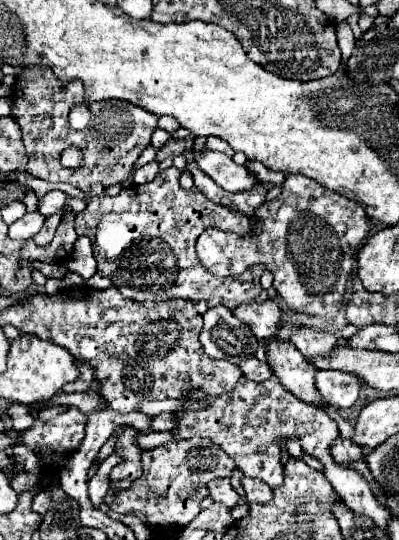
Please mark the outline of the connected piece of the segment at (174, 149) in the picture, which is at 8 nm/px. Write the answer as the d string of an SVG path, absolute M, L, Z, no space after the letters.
M192 137L190 139L168 139L166 141L166 145L164 147L160 147L158 149L158 153L156 153L156 161L164 161L166 157L174 157L174 155L180 155L182 151L186 151L186 149L192 149Z

